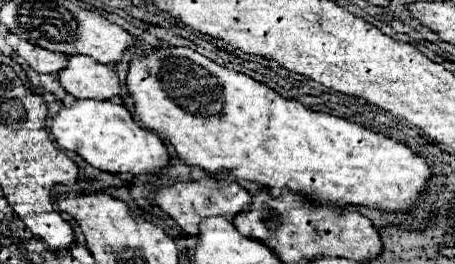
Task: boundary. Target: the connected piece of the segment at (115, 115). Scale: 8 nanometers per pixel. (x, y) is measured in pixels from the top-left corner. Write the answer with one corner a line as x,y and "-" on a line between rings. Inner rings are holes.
77,99
71,107
61,107
53,117
51,133
63,151
75,151
89,165
109,173
155,173
169,165
169,155
157,133
137,125
133,115
117,103

